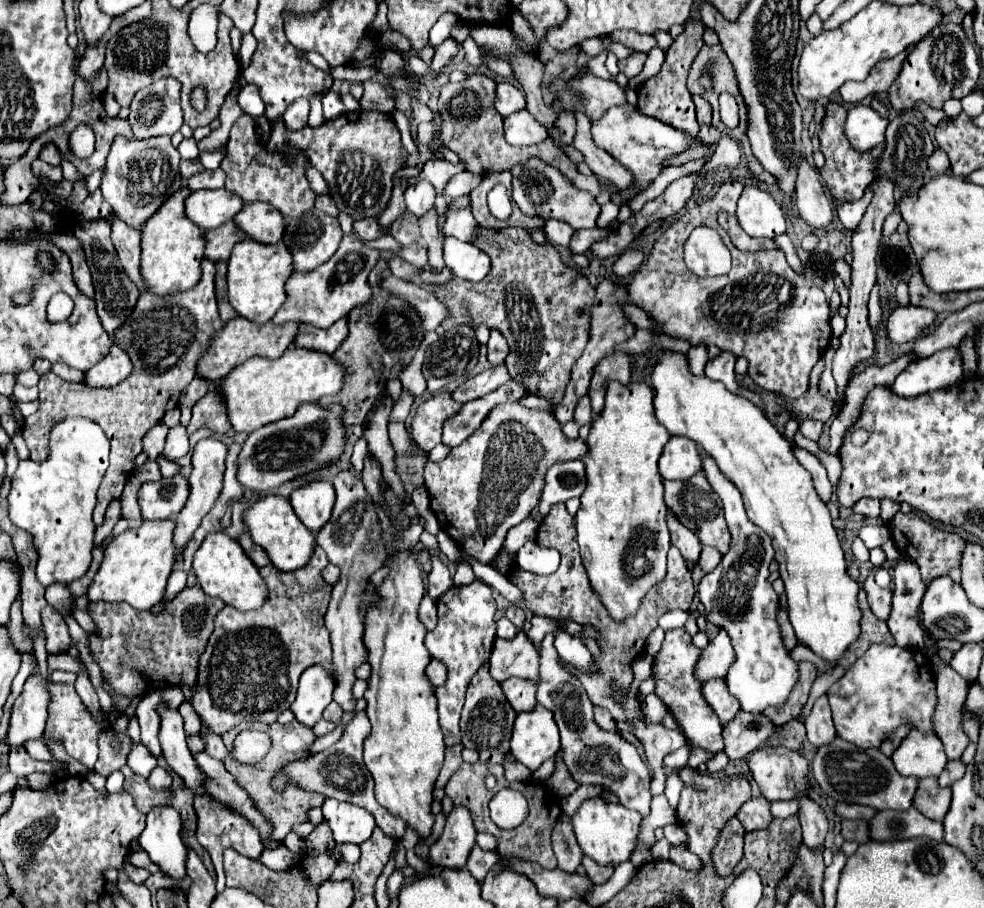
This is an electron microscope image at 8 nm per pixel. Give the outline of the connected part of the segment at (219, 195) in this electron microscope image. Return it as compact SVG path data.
M226 188L196 190L186 198L186 216L202 230L212 230L226 224L242 208L244 202L240 202L240 196L232 196Z

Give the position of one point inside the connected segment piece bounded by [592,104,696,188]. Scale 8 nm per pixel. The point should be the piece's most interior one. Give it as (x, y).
(642, 143)

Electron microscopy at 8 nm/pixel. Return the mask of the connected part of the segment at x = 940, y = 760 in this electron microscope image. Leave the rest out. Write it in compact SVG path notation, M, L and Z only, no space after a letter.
M912 730L892 754L892 762L902 776L928 778L940 776L946 766L946 754L938 736Z

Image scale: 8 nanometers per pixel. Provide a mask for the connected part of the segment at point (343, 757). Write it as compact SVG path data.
M364 710L356 712L354 718L348 722L342 738L326 748L324 752L318 752L314 756L310 756L308 760L300 760L300 762L292 762L284 768L284 774L274 778L272 786L276 790L282 790L284 786L288 784L298 784L300 788L304 790L310 790L310 792L320 792L324 794L326 798L336 798L336 800L344 800L344 802L352 802L356 806L362 806L366 808L368 812L372 812L372 816L376 818L376 826L386 834L386 836L392 836L392 840L402 840L404 832L406 832L406 826L400 818L388 814L388 810L384 810L376 798L374 798L374 780L372 780L372 774L368 772L364 760L362 760L362 740L368 736L370 732L370 720L368 720L368 714Z

